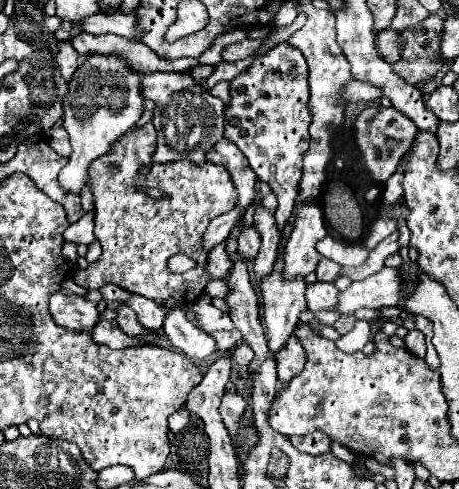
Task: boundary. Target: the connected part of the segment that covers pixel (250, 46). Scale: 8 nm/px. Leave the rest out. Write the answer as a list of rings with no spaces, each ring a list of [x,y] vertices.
[[[244,39],[240,43],[232,43],[232,45],[226,45],[224,51],[222,51],[222,61],[240,61],[240,59],[246,59],[246,57],[252,57],[256,53],[256,49],[260,47],[262,39],[258,41],[250,41],[250,39]]]

